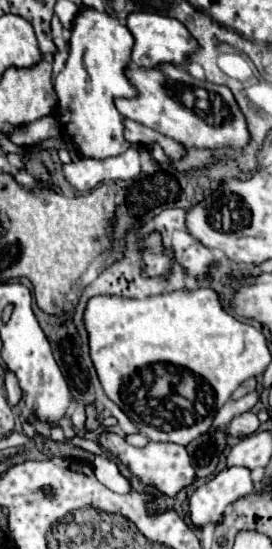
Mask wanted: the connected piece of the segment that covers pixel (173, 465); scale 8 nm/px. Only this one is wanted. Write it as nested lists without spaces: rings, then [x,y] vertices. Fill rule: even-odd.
[[[104,431],[98,435],[98,443],[100,447],[110,453],[114,459],[118,459],[120,463],[124,463],[128,467],[128,471],[140,479],[140,483],[144,485],[152,485],[156,487],[160,493],[168,495],[168,497],[176,497],[184,487],[192,485],[198,477],[196,471],[190,463],[190,455],[186,451],[184,445],[176,445],[176,443],[154,443],[150,441],[146,447],[138,449],[132,447],[124,441],[124,437],[112,433],[112,431]]]

